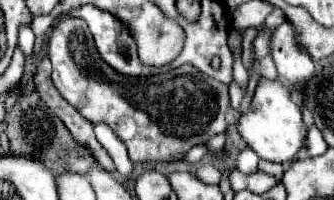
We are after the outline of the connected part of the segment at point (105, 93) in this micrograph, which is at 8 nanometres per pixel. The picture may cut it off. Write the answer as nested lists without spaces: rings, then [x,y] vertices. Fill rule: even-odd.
[[[63,18],[49,36],[47,56],[53,62],[53,82],[61,96],[75,106],[81,116],[91,124],[107,124],[127,146],[131,162],[169,162],[173,154],[185,154],[197,144],[207,142],[209,138],[223,134],[227,130],[225,114],[229,110],[229,86],[219,84],[215,78],[205,76],[195,66],[179,66],[165,74],[131,78],[115,72],[97,52],[93,36],[87,28],[87,22],[81,18]]]

